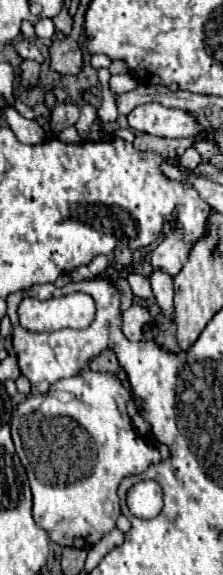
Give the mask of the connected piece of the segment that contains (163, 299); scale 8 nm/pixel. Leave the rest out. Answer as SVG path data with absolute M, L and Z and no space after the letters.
M152 273L150 275L150 283L152 283L152 291L156 297L156 303L164 315L164 319L172 319L174 315L174 291L172 291L172 277L166 277L166 273Z

